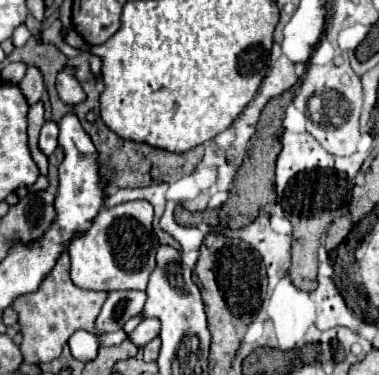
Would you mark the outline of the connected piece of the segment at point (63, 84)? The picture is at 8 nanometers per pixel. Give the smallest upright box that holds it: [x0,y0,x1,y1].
[57,68,85,106]

